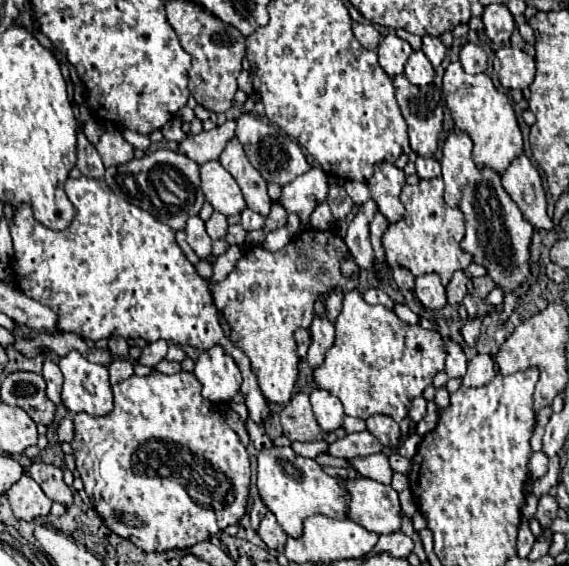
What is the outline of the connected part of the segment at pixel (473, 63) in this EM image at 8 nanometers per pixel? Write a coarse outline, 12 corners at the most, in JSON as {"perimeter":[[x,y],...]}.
{"perimeter":[[467,43],[459,61],[467,73],[483,73],[487,55],[479,45]]}

